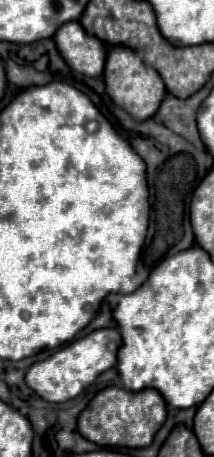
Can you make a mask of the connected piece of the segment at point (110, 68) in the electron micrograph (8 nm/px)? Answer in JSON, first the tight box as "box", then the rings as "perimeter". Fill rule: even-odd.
{"box":[105,46,167,120],"perimeter":[[[113,46],[107,52],[107,62],[105,62],[105,84],[107,84],[107,94],[111,96],[111,100],[125,108],[135,120],[147,120],[151,118],[161,100],[165,98],[167,90],[161,82],[161,76],[157,74],[157,70],[149,68],[131,48],[127,46]]]}

